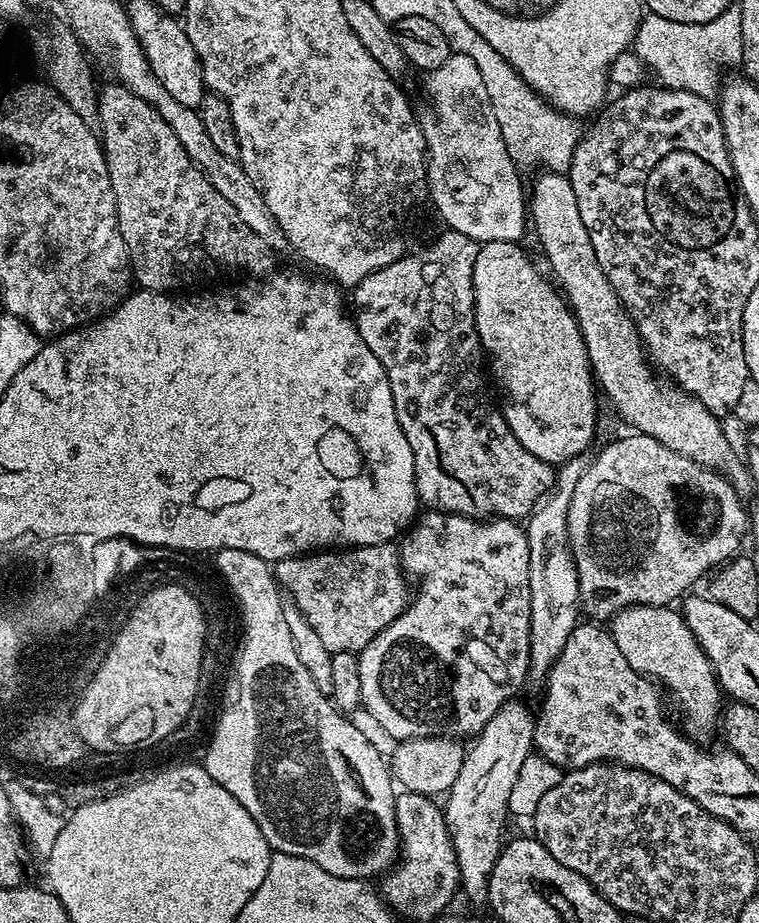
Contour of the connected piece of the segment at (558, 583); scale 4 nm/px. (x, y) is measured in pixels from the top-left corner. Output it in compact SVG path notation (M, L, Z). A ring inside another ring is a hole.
M583 459L568 460L559 465L556 483L551 492L536 505L535 512L526 520L530 546L530 662L528 680L543 685L547 681L556 659L566 646L570 634L582 616L578 570L570 550L568 537L568 511L574 486L582 478L586 464Z

